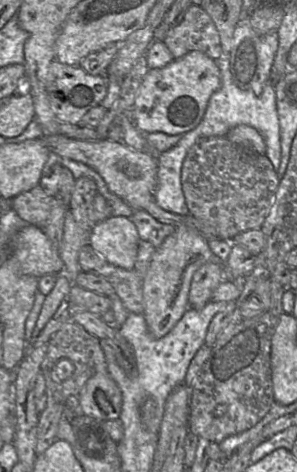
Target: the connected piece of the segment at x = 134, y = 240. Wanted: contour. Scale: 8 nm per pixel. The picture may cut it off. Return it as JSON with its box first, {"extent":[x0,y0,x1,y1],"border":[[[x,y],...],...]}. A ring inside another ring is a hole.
{"extent":[88,216,140,270],"border":[[[110,216],[96,223],[88,244],[107,262],[130,270],[135,266],[140,238],[130,218]]]}

